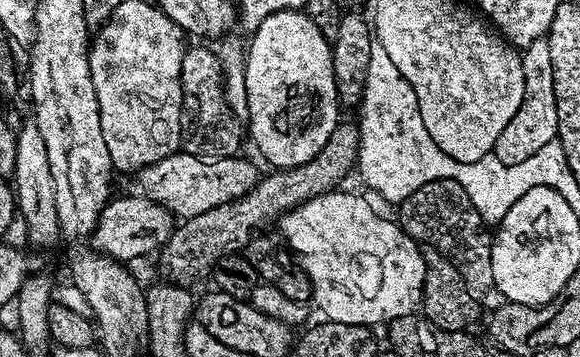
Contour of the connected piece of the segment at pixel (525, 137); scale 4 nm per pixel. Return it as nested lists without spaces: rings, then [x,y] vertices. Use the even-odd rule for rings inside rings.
[[[538,38],[533,44],[524,47],[521,54],[522,71],[525,77],[525,94],[521,105],[513,114],[504,131],[497,136],[495,151],[505,168],[521,164],[529,156],[537,153],[549,141],[557,138],[559,121],[557,120],[557,96],[553,80],[553,60],[546,38]]]

